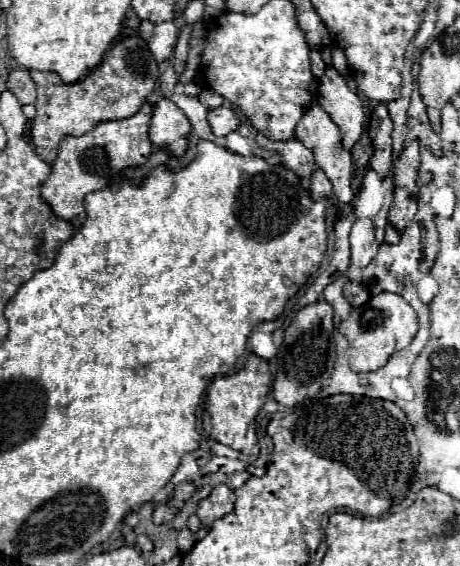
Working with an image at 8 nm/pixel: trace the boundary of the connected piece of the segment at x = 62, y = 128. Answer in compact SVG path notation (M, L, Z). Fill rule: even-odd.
M133 36L111 44L103 62L75 84L65 84L55 72L31 70L29 74L37 84L37 116L31 122L31 140L35 152L51 164L57 158L57 148L63 136L83 136L99 122L123 120L137 114L153 92L159 70L147 44Z

